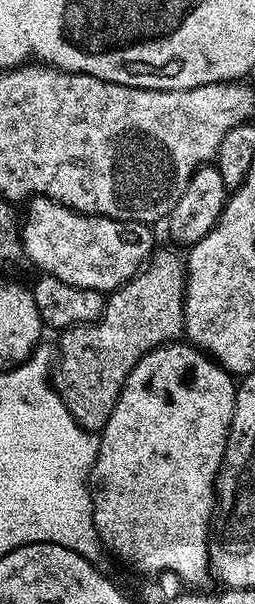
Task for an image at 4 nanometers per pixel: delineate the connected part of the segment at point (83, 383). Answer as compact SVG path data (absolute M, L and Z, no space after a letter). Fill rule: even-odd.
M154 250L145 266L106 298L105 312L94 323L60 332L61 344L55 347L59 356L55 386L71 417L75 417L84 431L105 430L131 369L135 369L147 352L182 338L186 270L187 263L182 256L180 259L173 251Z

